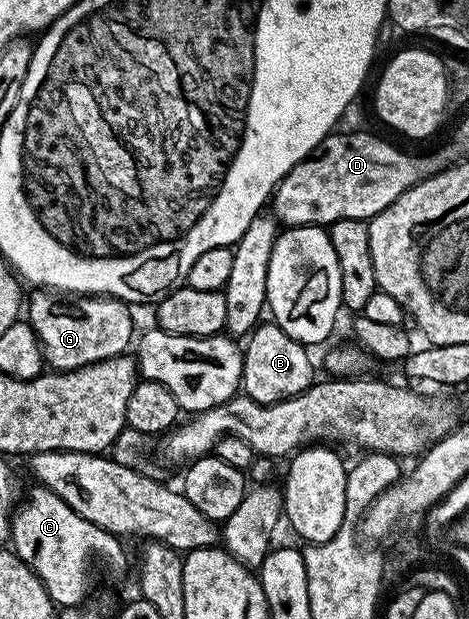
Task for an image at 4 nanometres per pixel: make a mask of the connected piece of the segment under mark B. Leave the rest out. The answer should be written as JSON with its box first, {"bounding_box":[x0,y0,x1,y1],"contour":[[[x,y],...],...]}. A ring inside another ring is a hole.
{"bounding_box":[242,324,315,404],"contour":[[[259,324],[250,331],[242,351],[242,385],[245,397],[260,404],[288,400],[307,390],[315,381],[311,351],[302,343],[292,340],[288,332],[273,324]]]}

